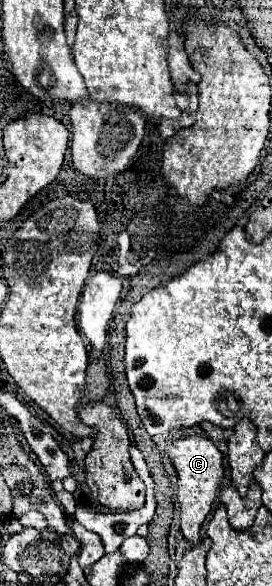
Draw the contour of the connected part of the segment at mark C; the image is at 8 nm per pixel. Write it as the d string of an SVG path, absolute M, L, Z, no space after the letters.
M200 435L176 439L168 445L168 455L178 471L178 503L180 503L180 531L192 543L200 539L200 527L208 513L212 511L214 499L220 489L220 481L224 477L224 455L218 447Z

